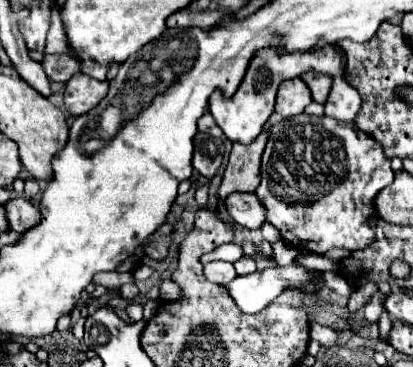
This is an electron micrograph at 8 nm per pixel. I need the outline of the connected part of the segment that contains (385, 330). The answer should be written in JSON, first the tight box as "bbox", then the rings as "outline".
{"bbox":[378,311,392,342],"outline":[[[383,311],[383,313],[381,314],[381,317],[378,321],[378,326],[379,326],[379,340],[385,342],[392,327],[392,320],[387,311]]]}

